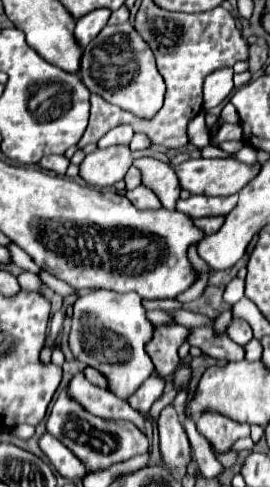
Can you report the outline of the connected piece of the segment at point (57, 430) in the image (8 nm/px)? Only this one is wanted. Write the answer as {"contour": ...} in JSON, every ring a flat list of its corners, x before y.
{"contour":[[67,388,59,394,55,406,51,408,51,414,49,414,49,420,47,420,47,430,51,436,55,436,59,442,63,442,89,470,95,470,95,468,109,468,111,464,117,464,117,462,123,462,123,460,129,460,137,454,145,454,149,450,149,440,147,436,129,420,105,420,105,418,97,418,93,414,89,414,79,402,75,402,69,394,67,394]]}

